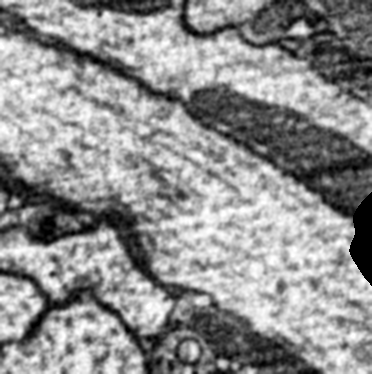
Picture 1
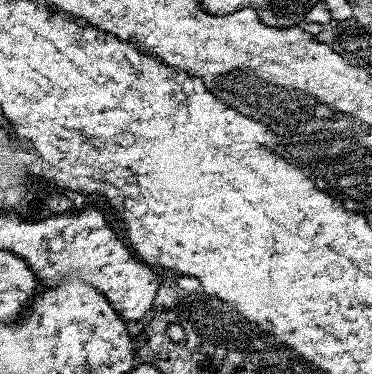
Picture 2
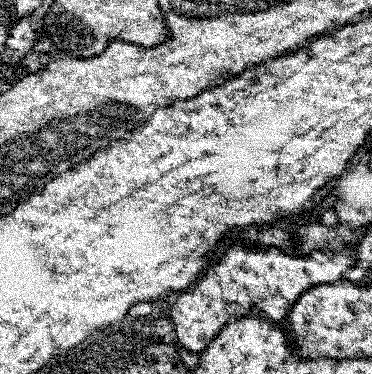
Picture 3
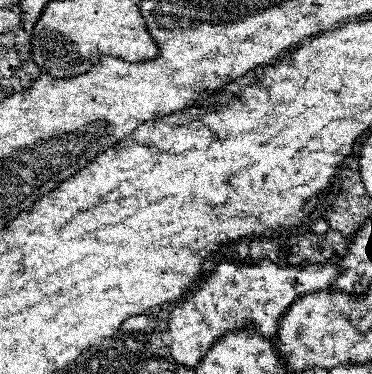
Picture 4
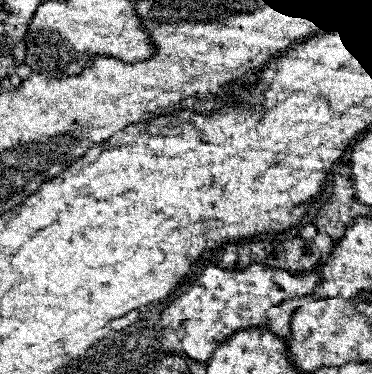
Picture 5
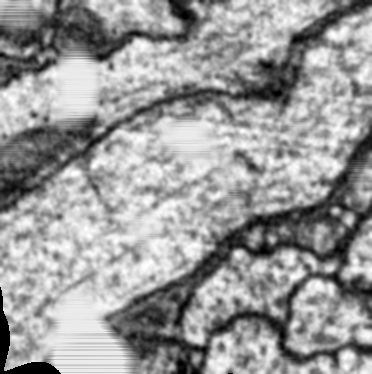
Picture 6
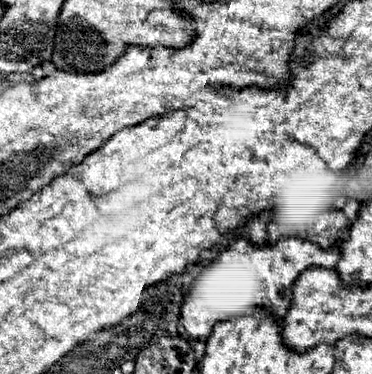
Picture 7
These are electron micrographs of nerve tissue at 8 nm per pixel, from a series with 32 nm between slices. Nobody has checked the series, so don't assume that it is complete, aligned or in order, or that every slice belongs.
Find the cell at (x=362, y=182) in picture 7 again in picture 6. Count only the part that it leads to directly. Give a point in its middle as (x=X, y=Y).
(x=371, y=184)

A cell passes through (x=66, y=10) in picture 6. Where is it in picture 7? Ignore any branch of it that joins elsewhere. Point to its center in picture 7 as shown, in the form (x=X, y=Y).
(x=91, y=32)

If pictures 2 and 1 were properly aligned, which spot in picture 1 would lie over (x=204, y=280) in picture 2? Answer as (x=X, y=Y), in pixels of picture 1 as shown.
(x=217, y=298)

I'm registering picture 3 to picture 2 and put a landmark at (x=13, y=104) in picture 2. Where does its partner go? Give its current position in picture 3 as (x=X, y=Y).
(x=346, y=140)

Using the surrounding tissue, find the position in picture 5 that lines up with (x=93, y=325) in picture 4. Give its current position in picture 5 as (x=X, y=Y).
(x=79, y=324)

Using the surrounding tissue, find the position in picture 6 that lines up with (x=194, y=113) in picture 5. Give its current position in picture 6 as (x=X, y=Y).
(x=220, y=91)

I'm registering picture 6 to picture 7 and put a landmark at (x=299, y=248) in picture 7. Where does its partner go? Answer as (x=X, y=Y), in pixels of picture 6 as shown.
(x=296, y=259)

